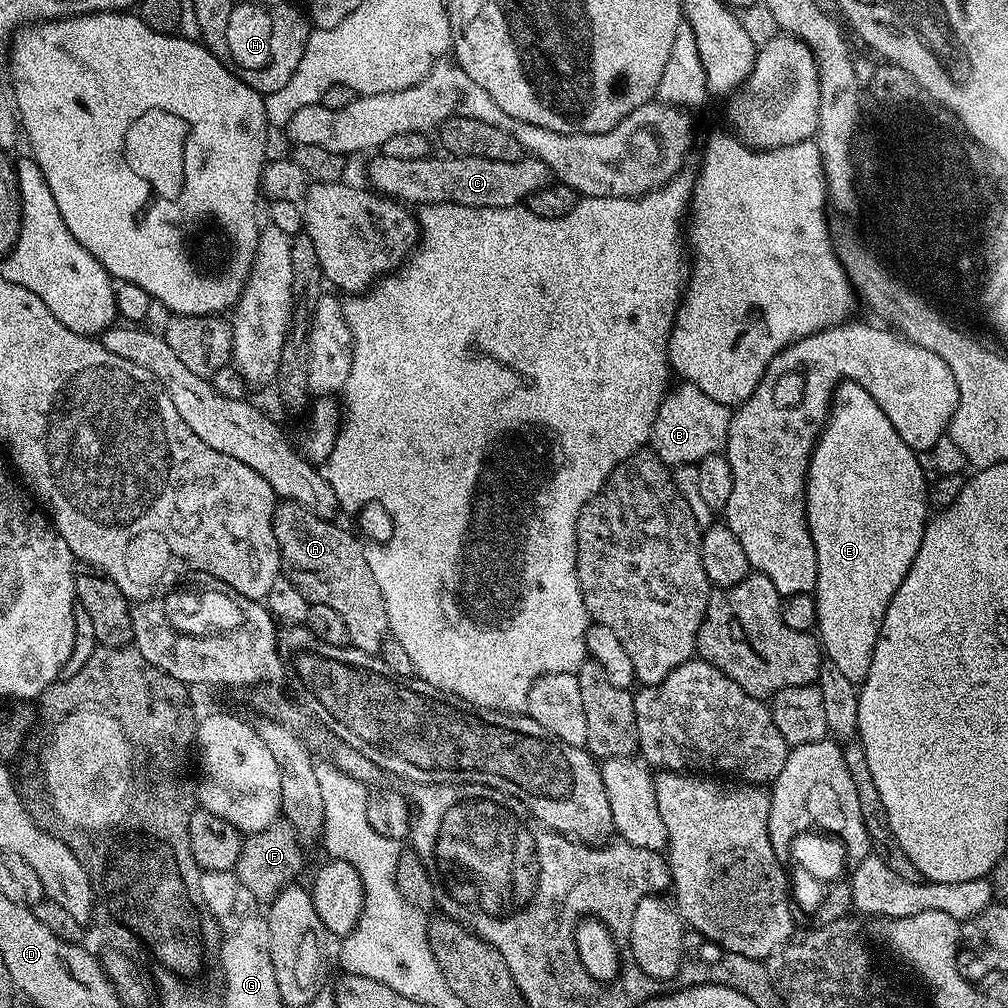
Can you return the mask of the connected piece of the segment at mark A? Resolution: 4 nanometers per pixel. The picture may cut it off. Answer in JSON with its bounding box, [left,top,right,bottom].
[272,500,390,653]

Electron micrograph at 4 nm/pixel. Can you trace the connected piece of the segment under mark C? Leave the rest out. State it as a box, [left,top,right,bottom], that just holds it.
[367,154,553,208]

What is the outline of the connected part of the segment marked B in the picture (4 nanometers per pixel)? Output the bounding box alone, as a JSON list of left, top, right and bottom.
[649,382,732,468]

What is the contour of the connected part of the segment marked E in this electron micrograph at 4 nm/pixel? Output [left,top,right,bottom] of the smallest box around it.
[804,380,930,686]

